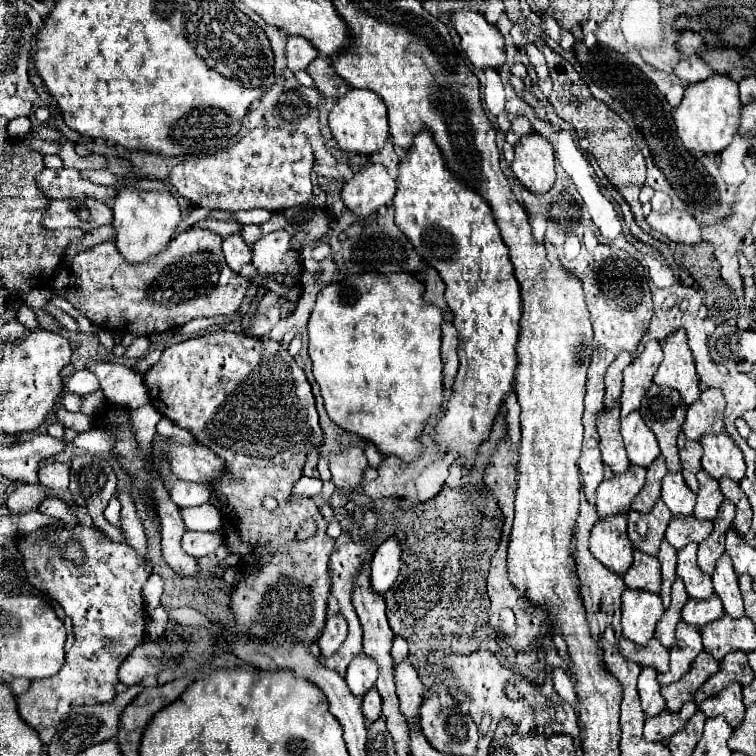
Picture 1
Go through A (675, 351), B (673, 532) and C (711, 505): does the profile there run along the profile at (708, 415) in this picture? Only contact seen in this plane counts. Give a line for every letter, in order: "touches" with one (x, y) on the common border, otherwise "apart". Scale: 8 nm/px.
A: touches (697, 399)
B: apart
C: apart

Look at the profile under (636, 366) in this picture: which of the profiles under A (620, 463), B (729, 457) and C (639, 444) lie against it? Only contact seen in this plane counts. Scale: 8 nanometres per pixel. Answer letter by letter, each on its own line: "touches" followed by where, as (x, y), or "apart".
A: touches (620, 408)
B: apart
C: touches (630, 412)

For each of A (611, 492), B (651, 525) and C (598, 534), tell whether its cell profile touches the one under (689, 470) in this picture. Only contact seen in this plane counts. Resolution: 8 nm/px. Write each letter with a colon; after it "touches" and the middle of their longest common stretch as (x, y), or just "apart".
A: apart
B: apart
C: apart

